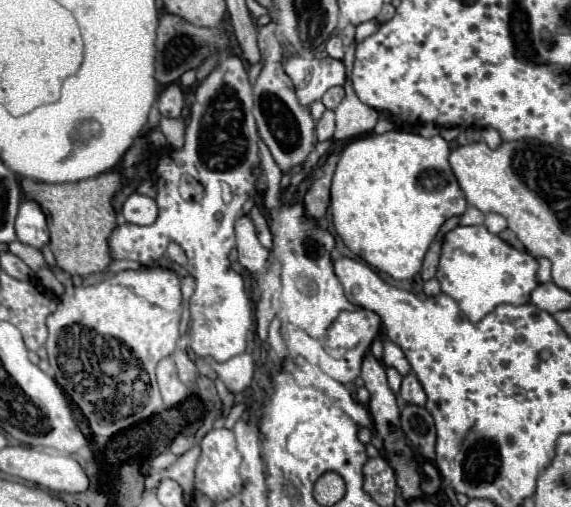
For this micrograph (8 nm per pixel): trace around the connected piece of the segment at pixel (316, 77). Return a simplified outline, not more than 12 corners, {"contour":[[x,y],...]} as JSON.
{"contour":[[291,56],[285,72],[301,106],[345,84],[345,64],[335,58]]}

